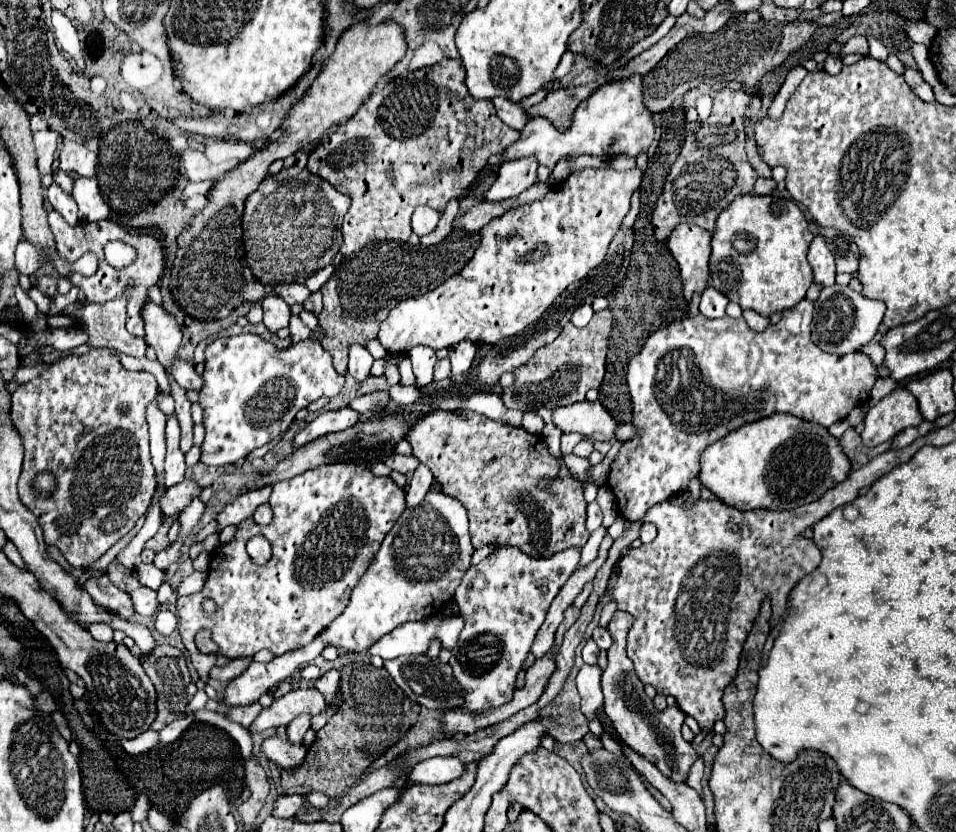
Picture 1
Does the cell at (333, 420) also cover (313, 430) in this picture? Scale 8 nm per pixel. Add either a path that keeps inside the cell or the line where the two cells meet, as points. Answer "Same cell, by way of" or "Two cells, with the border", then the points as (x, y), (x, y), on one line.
Same cell, by way of (323, 424)

